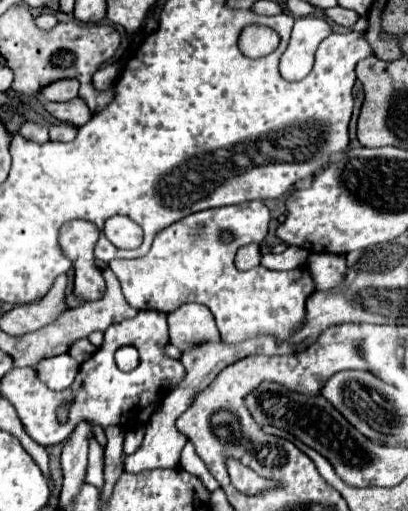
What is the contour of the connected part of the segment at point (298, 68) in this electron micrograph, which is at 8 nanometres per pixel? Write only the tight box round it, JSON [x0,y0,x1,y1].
[280,17,332,81]

